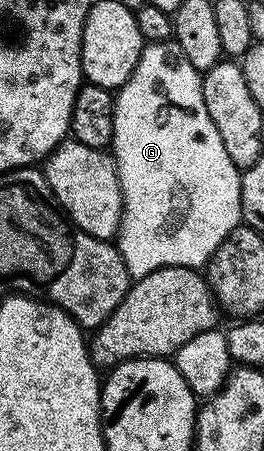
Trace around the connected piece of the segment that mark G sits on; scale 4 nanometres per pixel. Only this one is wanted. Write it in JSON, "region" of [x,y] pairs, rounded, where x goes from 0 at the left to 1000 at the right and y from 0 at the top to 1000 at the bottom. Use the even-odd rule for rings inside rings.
{"region":[[[576,91],[538,102],[538,120],[515,140],[515,157],[443,200],[432,220],[432,310],[424,315],[424,346],[447,373],[447,395],[462,417],[462,499],[447,508],[439,541],[462,561],[470,583],[485,592],[496,616],[519,619],[591,601],[606,592],[712,592],[761,599],[795,568],[848,539],[848,530],[917,490],[917,443],[909,441],[909,415],[917,412],[917,386],[879,353],[864,353],[864,335],[848,328],[818,282],[803,273],[803,255],[788,255],[788,237],[773,237],[773,202],[765,200],[765,162],[712,131],[697,131],[697,113],[682,113],[670,91]]]}

